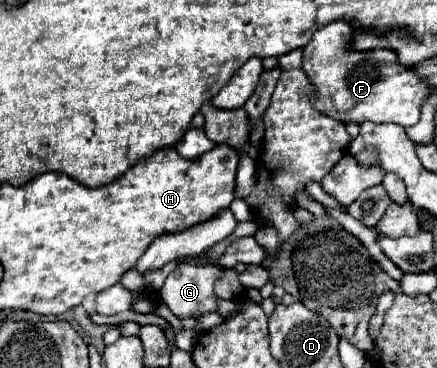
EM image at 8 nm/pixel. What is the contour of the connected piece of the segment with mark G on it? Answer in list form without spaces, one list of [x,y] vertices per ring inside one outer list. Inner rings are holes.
[[[180,264],[176,266],[176,270],[170,272],[170,276],[166,278],[164,286],[160,288],[158,300],[164,302],[174,316],[182,318],[200,318],[208,312],[216,312],[218,306],[218,298],[214,294],[214,284],[224,276],[224,268],[220,268],[218,264],[208,264],[208,266],[192,266],[192,264]]]

